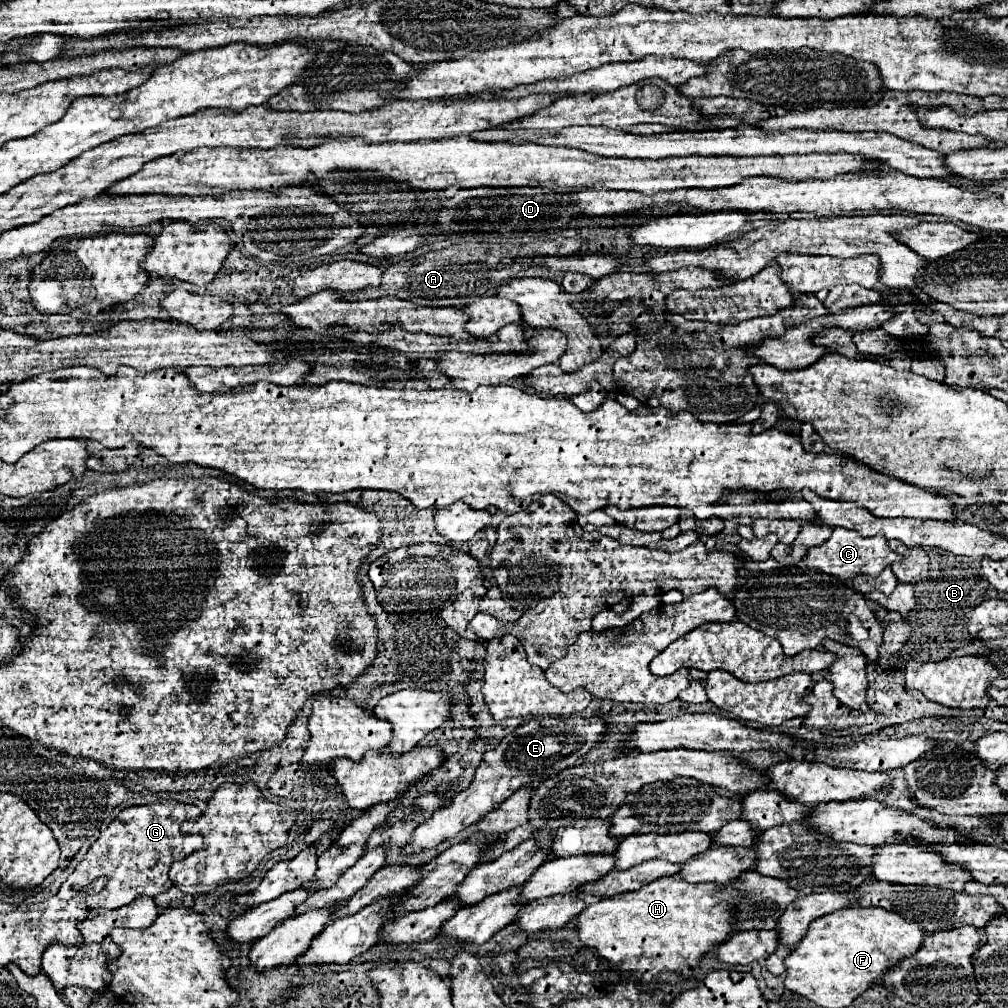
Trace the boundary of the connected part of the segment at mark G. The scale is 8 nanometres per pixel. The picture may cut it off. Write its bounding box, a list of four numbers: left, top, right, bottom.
[60,801,202,911]

